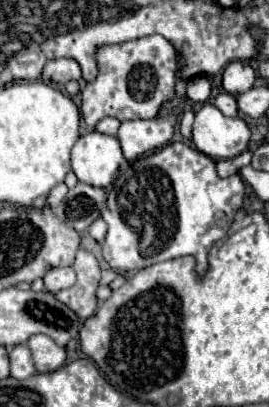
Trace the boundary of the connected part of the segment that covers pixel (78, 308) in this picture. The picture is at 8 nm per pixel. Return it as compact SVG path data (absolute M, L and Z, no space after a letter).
M79 247L73 269L77 273L77 283L69 289L59 291L55 297L67 307L71 307L79 315L81 321L85 321L97 309L95 293L101 279L101 267L99 267L97 257L91 251Z

